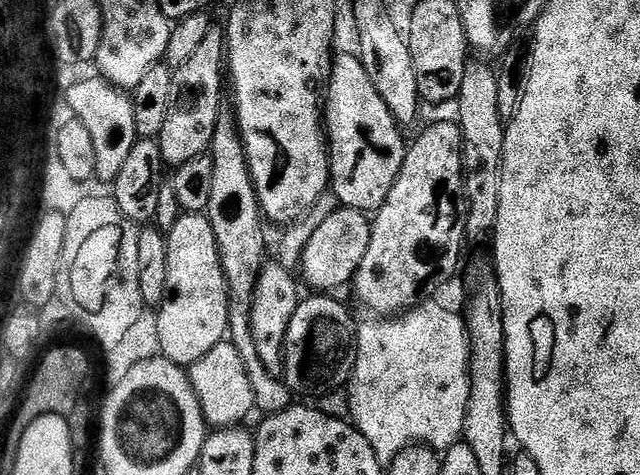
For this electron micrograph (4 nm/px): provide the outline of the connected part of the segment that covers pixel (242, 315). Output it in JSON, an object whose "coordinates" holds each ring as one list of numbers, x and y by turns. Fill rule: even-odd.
{"coordinates":[[223,108,218,114,216,132,214,133,214,139,210,142,208,157,212,160,212,197,208,199,208,208,205,215,212,224,212,232,218,241,218,255,222,261,222,270,226,274,226,286,230,289,228,338,229,341,234,343,236,352,240,352,240,360,244,360,244,372,248,372,248,384,252,384,255,407,259,411,263,410,261,413,266,416,278,414,281,410,286,410,292,405,291,392,281,377,268,372,266,365,260,360,260,356,256,352,256,344,252,340,252,332,250,331,252,300,256,292,258,277,262,275,263,265,267,261,266,234,262,231,264,215,262,209,258,207,258,197,252,184,242,138,238,135,238,123,235,122,233,113,229,109]]}

